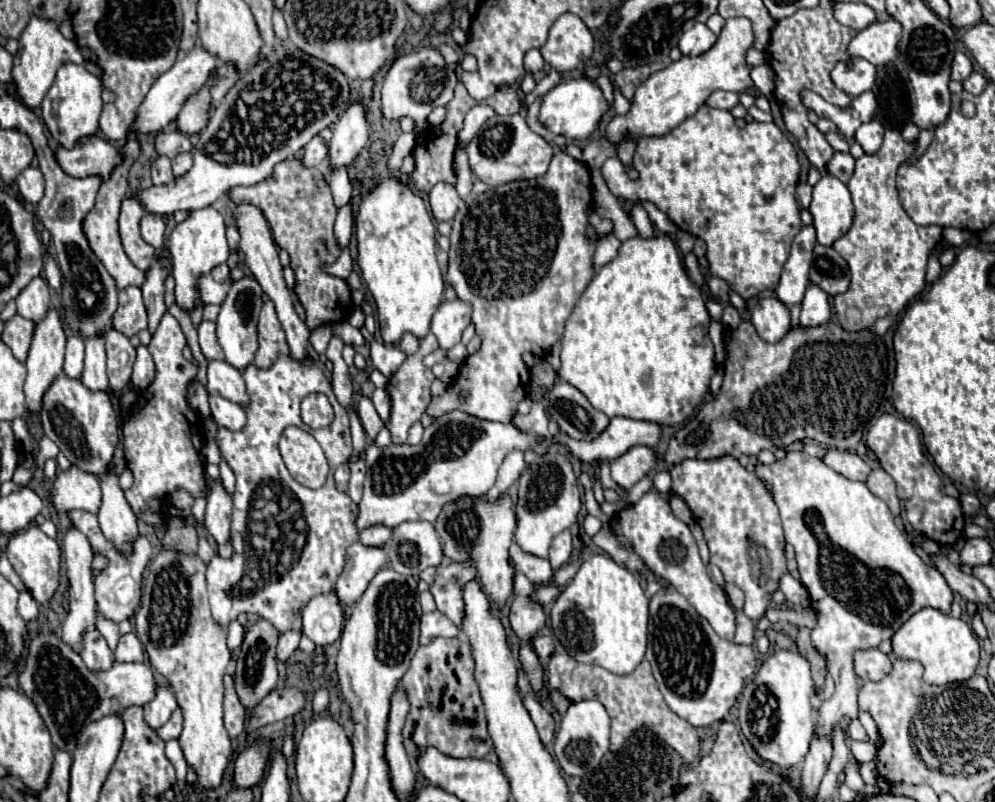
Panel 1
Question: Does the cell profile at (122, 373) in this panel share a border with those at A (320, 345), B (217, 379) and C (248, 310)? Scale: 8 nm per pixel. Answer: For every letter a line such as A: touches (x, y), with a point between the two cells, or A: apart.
A: apart
B: apart
C: apart

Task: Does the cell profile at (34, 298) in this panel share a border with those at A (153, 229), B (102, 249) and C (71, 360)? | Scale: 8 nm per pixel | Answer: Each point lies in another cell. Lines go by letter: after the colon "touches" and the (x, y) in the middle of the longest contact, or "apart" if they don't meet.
A: apart
B: apart
C: apart

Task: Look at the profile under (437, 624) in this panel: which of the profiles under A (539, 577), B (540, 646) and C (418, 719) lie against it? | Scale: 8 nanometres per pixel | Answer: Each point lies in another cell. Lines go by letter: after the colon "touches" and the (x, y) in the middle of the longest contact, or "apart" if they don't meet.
A: apart
B: apart
C: touches (438, 637)

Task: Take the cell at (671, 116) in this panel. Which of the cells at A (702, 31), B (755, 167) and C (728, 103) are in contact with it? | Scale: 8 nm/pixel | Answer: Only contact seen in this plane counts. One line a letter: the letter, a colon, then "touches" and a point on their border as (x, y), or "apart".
A: touches (703, 52)
B: touches (673, 128)
C: touches (722, 90)

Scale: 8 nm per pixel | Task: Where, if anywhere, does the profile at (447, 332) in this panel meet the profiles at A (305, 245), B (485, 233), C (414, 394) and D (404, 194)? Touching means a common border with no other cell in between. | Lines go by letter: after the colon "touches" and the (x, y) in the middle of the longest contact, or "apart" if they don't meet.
A: apart
B: touches (470, 306)
C: touches (435, 337)
D: touches (433, 314)

